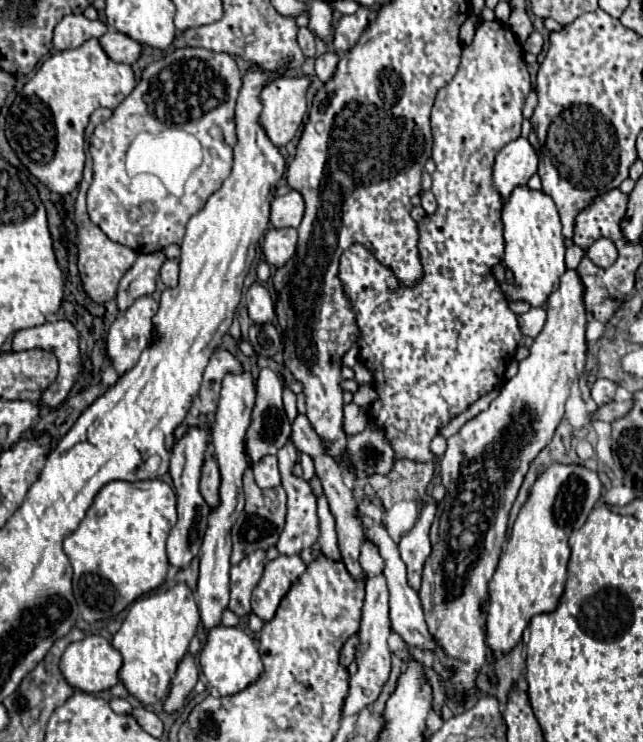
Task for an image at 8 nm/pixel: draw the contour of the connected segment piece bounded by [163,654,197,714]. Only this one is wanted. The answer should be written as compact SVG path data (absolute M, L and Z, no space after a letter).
M187 654L187 656L179 662L177 674L175 674L175 678L171 680L171 690L169 690L167 698L163 700L163 710L165 710L167 714L177 712L177 710L185 704L185 700L187 700L189 692L195 688L195 684L197 684L197 666L195 666L193 658Z

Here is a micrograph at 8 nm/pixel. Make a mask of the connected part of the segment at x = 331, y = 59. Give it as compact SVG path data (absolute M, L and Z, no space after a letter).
M329 50L327 54L323 54L323 56L317 56L317 60L315 60L315 74L317 74L317 78L325 84L325 82L329 82L329 78L333 78L333 70L337 70L337 54L333 52L333 50Z

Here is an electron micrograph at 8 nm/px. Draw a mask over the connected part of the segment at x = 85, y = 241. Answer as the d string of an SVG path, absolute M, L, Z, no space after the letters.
M96 110L90 117L89 124L85 130L85 152L86 162L83 170L83 180L79 185L79 193L77 196L77 204L75 204L75 222L77 222L77 238L79 238L79 258L77 258L77 266L79 266L79 274L83 280L83 288L89 294L89 298L97 304L105 304L109 300L115 300L117 296L117 286L119 280L125 276L125 270L129 270L129 266L133 266L133 262L137 260L137 252L121 246L117 242L111 242L103 230L91 222L89 214L87 213L86 194L93 177L93 162L89 152L89 138L98 123L105 120L105 113L102 110Z

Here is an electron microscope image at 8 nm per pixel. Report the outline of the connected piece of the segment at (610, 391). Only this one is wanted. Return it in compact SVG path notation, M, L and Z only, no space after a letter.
M597 380L591 388L591 398L597 402L597 406L601 404L607 404L613 400L615 396L615 390L617 390L617 384L611 382L611 380Z

